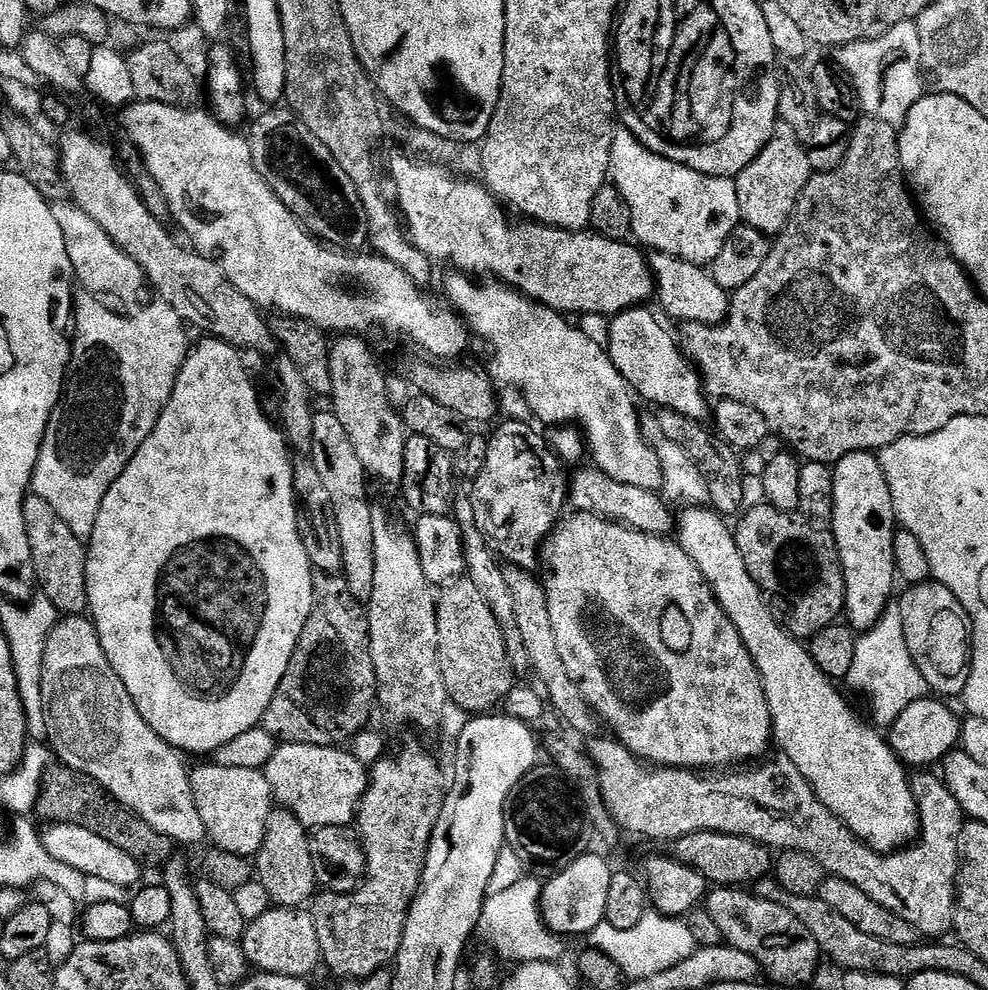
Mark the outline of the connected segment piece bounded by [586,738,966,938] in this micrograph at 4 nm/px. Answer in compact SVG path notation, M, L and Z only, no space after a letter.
M596 738L587 745L588 756L600 775L602 794L610 814L625 833L637 832L648 840L668 840L675 842L686 834L695 832L721 832L745 836L763 844L769 850L802 851L810 855L824 867L825 873L846 878L854 882L862 894L874 898L878 906L894 910L906 922L910 922L924 938L944 938L953 931L952 913L956 902L956 881L960 874L960 846L964 835L966 817L958 798L950 794L935 771L920 770L911 777L912 793L920 811L920 835L918 839L895 851L875 852L869 844L863 844L856 835L834 815L814 794L810 782L802 778L802 770L794 762L783 758L765 759L751 766L740 766L735 770L712 770L705 774L691 768L662 768L649 766L639 760L625 744L615 738Z

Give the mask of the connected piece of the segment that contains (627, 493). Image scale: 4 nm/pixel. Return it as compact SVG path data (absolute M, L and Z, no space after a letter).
M595 466L587 467L581 467L579 470L576 470L581 470L581 472L576 472L573 476L571 473L570 476L567 503L575 511L589 512L595 516L604 516L608 520L615 520L617 524L626 524L629 528L634 528L651 536L668 536L671 533L671 528L673 531L674 512L672 516L671 510L668 509L670 507L669 501L660 492L651 492L650 490L642 490L638 486L626 486L622 482L614 482L614 478L610 478L610 474L606 474L601 468Z

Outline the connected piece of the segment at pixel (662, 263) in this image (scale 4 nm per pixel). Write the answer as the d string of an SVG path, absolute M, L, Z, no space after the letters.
M652 252L648 256L648 264L652 268L652 279L656 282L655 295L658 300L660 296L665 317L673 316L676 322L685 324L690 322L723 324L728 319L730 294L722 286L718 286L718 282L714 282L712 273L707 267L691 264L665 252Z

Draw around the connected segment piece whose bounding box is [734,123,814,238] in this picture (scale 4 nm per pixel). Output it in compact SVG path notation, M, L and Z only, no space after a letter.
M781 123L762 154L734 178L741 221L769 238L779 236L790 222L798 198L813 174L805 141L797 138L790 125Z

